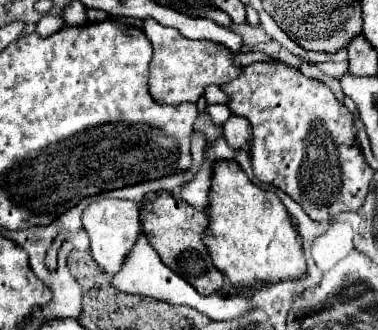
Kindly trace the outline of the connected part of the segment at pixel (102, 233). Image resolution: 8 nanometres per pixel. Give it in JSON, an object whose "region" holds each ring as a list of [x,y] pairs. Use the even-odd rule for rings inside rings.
{"region":[[[102,198],[94,204],[90,204],[84,214],[82,214],[84,230],[90,236],[90,246],[92,246],[92,256],[96,264],[110,276],[120,272],[128,252],[132,250],[132,244],[136,244],[138,236],[142,234],[142,224],[140,224],[140,204],[138,202],[128,202],[128,200],[110,200]]]}

